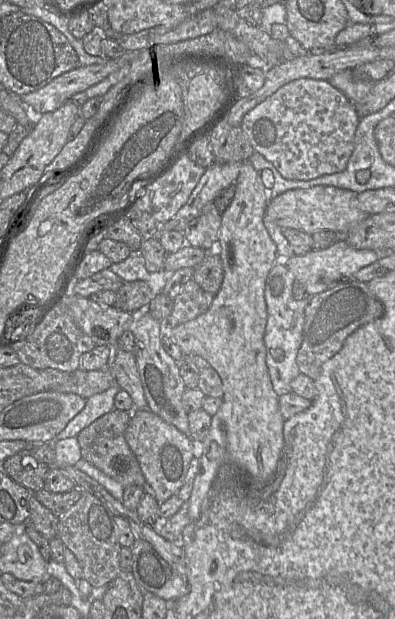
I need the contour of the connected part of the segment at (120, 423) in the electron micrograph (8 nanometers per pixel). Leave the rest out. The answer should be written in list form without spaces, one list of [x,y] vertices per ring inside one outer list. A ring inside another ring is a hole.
[[[113,409],[85,427],[78,435],[78,443],[83,459],[94,465],[103,473],[119,482],[124,487],[146,484],[140,464],[125,439],[125,430],[131,413]]]

